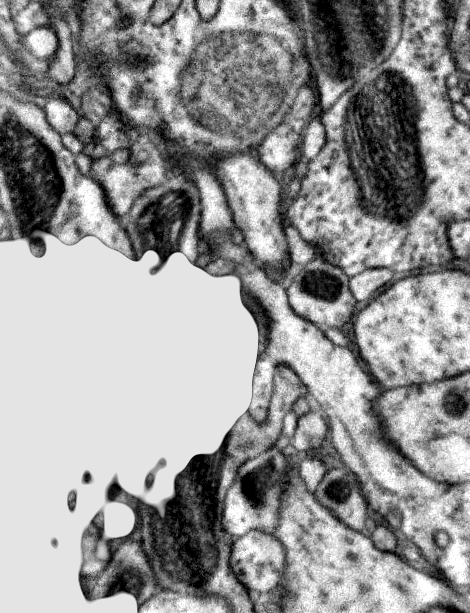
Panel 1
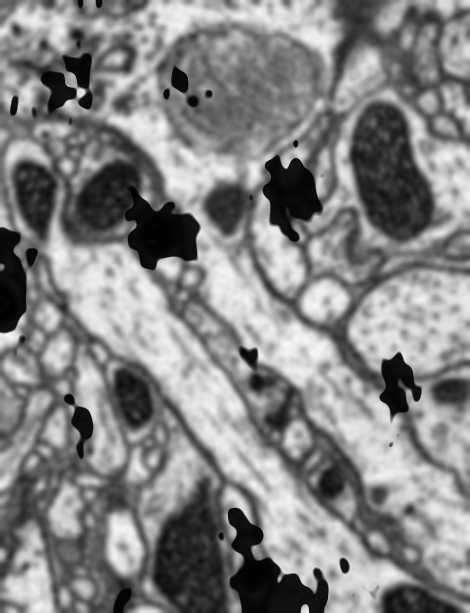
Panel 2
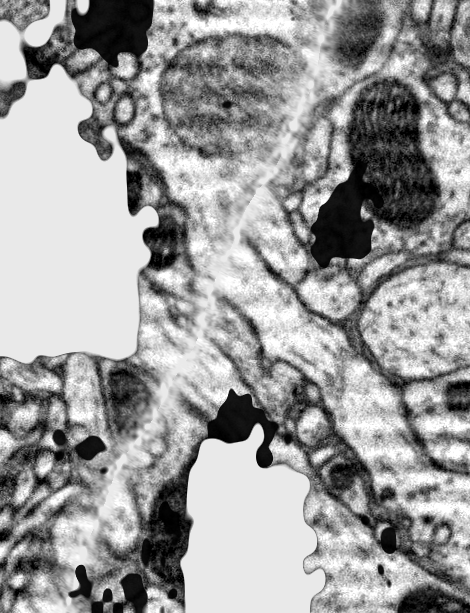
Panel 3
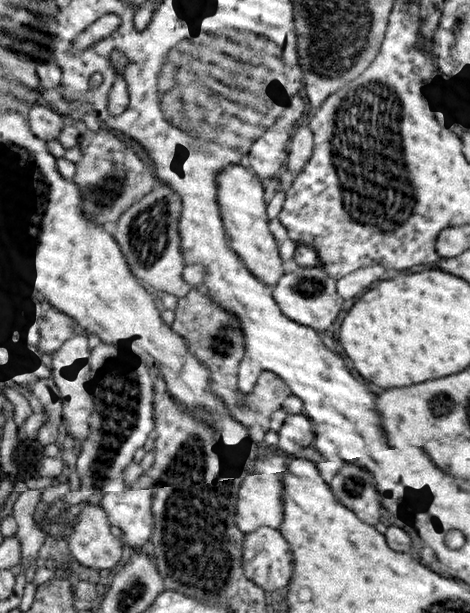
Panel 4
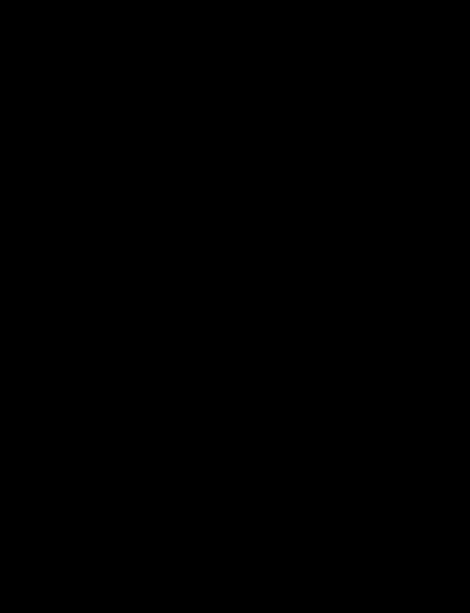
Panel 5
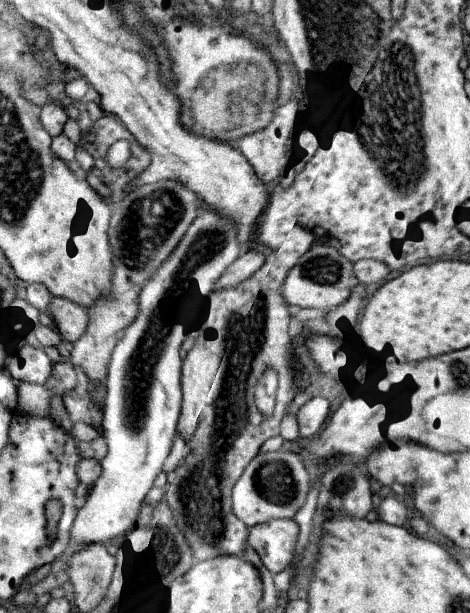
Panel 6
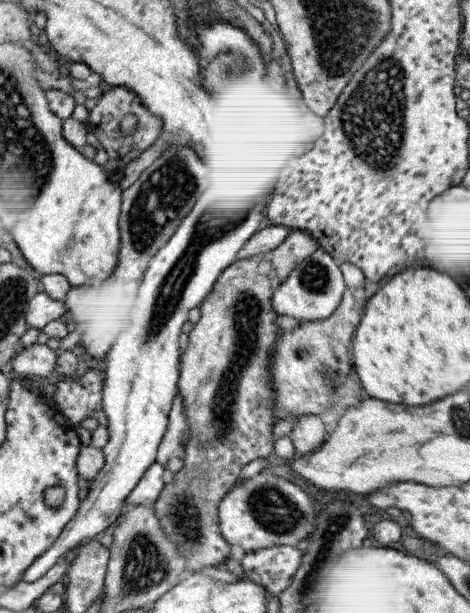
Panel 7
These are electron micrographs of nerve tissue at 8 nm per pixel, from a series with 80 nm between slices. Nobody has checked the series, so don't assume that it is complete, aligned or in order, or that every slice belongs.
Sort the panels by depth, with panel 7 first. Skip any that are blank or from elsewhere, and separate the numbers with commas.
7, 6, 1, 4, 3, 2

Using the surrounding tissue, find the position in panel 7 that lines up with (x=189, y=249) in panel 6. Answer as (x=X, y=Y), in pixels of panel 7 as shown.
(x=197, y=231)

